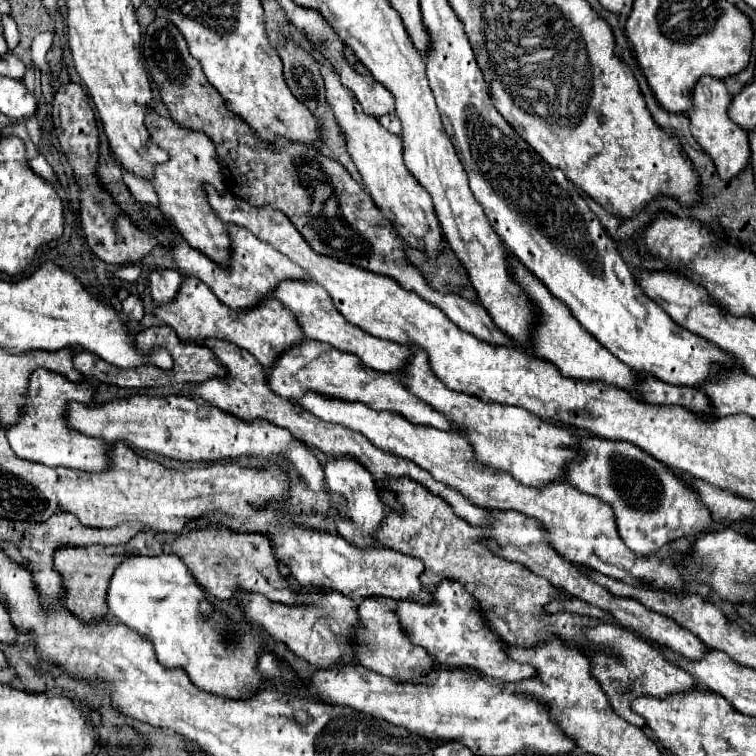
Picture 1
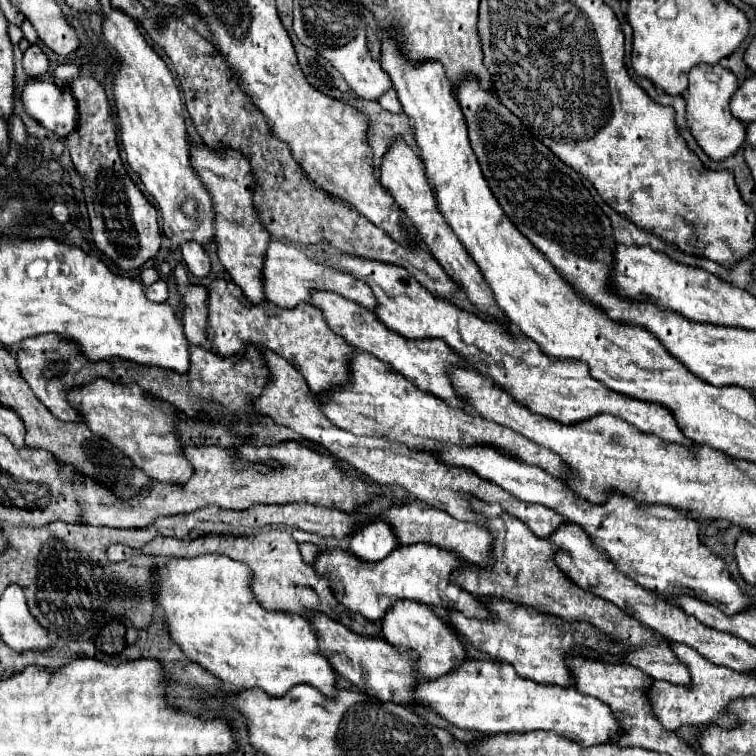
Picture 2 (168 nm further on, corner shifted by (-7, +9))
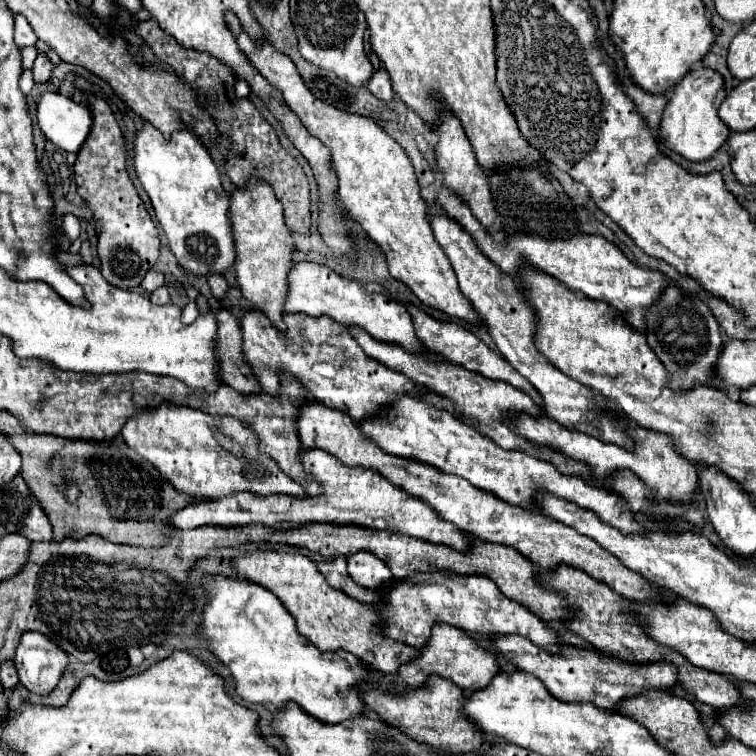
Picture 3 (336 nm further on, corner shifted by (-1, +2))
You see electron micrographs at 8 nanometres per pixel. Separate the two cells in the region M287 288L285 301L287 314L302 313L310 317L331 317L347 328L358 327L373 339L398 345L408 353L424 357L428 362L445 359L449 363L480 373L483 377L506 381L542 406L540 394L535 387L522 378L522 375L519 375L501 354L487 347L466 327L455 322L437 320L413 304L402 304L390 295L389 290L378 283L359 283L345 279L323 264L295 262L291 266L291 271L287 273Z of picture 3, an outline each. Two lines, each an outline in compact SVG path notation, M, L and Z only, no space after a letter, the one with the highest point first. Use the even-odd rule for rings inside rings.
M295 262L287 273L287 314L305 314L310 317L328 316L341 325L358 327L366 331L373 339L402 347L408 353L424 357L428 362L439 361L438 353L431 351L421 343L416 334L414 323L407 304L398 302L389 290L378 283L359 283L345 279L323 264L313 262Z
M410 303L407 304L407 308L408 311L410 311L416 334L420 338L421 343L430 348L431 351L438 353L440 359L445 359L449 361L449 363L461 365L462 367L469 369L469 371L475 371L476 373L482 374L483 377L506 381L508 384L512 385L512 387L528 394L535 403L542 406L540 394L536 391L535 387L525 378L522 378L522 375L519 375L519 373L516 372L516 369L513 369L501 354L494 352L494 350L487 347L479 337L476 337L475 334L468 331L466 327L460 326L455 322L437 320L424 312L424 310L420 310L420 308L417 308Z

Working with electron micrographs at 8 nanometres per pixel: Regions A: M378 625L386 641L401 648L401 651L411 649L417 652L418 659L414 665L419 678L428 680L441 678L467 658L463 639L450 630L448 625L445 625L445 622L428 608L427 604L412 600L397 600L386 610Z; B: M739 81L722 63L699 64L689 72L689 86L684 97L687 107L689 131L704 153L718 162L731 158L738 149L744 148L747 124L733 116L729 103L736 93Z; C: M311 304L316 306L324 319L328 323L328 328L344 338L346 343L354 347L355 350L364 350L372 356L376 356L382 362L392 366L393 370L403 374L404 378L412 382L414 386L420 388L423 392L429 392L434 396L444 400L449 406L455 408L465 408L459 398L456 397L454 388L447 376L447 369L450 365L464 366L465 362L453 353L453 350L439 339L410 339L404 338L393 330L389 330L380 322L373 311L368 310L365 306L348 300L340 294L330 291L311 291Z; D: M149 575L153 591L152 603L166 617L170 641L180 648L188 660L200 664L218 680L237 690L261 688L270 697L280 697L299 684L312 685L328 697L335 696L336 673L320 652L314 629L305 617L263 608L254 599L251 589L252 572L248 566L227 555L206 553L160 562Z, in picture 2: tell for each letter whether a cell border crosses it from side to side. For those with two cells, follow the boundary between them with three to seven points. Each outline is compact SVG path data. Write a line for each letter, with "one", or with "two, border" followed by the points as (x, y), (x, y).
A: one
B: one
C: one
D: one

